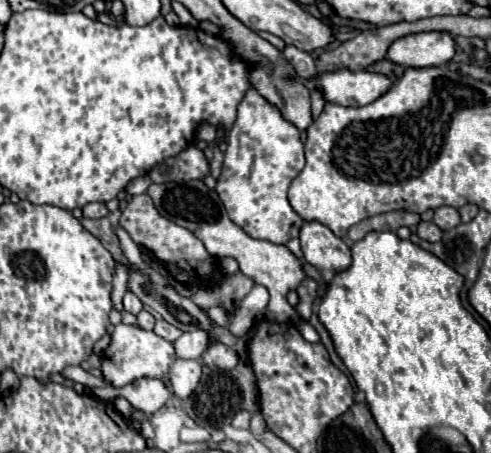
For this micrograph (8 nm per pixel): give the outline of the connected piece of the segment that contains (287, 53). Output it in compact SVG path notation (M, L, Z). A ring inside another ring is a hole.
M286 45L282 49L282 55L284 59L288 59L288 63L292 63L292 69L296 71L296 75L304 81L312 81L316 77L316 67L314 67L314 59L306 53L306 51L300 51L298 47L294 45Z

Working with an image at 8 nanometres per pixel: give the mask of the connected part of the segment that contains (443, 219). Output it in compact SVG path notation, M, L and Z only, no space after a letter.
M440 207L434 211L434 219L432 219L442 231L448 231L452 227L456 227L460 223L460 215L454 207Z

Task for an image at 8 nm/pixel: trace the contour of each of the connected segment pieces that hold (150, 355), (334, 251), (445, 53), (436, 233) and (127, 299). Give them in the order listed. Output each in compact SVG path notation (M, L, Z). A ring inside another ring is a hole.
M116 325L110 335L110 345L102 355L102 377L114 387L126 387L128 383L142 377L164 377L174 363L172 343L158 337L154 331L144 331L138 325Z
M304 223L300 229L300 243L304 251L304 261L314 265L318 271L344 271L352 263L350 247L338 239L322 223Z
M414 33L396 39L388 59L402 67L438 67L454 57L454 41L448 33Z
M430 221L430 223L418 223L418 237L430 243L436 243L442 239L442 231Z
M126 291L126 295L124 295L124 307L130 313L134 313L134 315L138 315L142 311L142 303L140 303L140 299L132 291Z

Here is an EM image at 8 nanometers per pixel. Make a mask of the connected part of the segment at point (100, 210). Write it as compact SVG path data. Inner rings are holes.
M88 203L82 207L84 217L92 217L92 219L100 219L104 215L108 215L108 209L104 203Z

